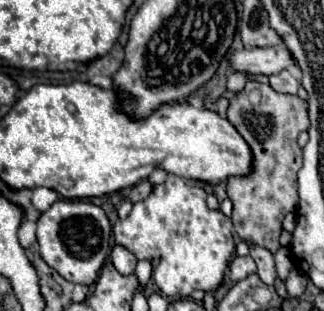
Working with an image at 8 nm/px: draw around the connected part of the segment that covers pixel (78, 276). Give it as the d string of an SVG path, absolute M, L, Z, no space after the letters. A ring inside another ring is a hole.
M61 198L37 220L37 242L43 260L73 284L95 284L109 256L109 238L111 224L105 212L91 202Z

